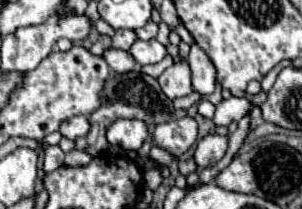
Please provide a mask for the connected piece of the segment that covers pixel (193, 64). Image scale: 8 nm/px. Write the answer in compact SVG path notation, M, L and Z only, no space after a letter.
M194 44L190 50L190 56L188 56L188 64L192 70L194 90L200 92L202 96L212 94L216 88L216 70L214 70L214 64L210 62L210 58L206 56L206 52Z

